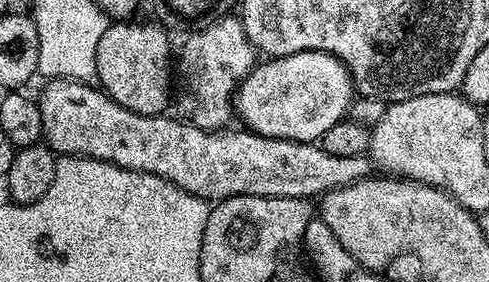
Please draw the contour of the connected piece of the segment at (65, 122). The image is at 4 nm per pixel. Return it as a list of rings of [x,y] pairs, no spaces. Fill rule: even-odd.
[[[54,78],[43,83],[44,91],[38,94],[40,111],[42,112],[42,128],[44,129],[43,141],[49,150],[60,156],[75,156],[78,158],[93,158],[94,160],[102,160],[109,162],[115,166],[121,166],[127,170],[134,172],[146,172],[154,176],[162,176],[167,182],[172,182],[178,188],[182,188],[186,192],[190,192],[194,196],[204,199],[209,204],[221,202],[223,198],[233,198],[234,196],[262,196],[263,198],[307,198],[315,199],[317,196],[323,196],[330,193],[331,190],[342,188],[354,184],[358,180],[369,177],[373,173],[374,163],[371,157],[359,154],[358,156],[330,156],[330,152],[326,152],[316,142],[295,142],[294,140],[286,140],[285,138],[267,138],[261,134],[253,134],[247,128],[239,128],[240,130],[232,130],[233,128],[225,128],[218,130],[203,130],[194,127],[189,122],[181,120],[179,117],[161,116],[159,114],[139,114],[138,112],[130,112],[126,108],[122,108],[122,104],[118,104],[113,98],[108,97],[103,90],[95,85],[87,82],[75,82],[69,78]]]

